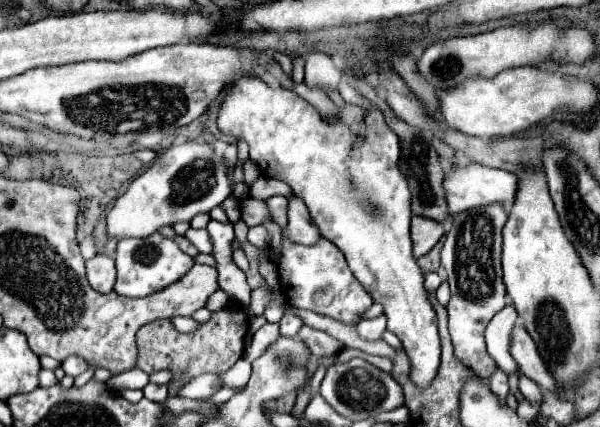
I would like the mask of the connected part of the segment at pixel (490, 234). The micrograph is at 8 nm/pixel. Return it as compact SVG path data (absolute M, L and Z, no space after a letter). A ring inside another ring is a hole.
M489 204L459 212L453 216L453 226L445 236L441 250L441 264L447 270L447 282L451 286L447 312L455 356L481 378L489 378L495 368L495 362L491 362L485 350L483 330L505 306L505 284L501 278L501 230L505 222L507 212L503 204Z

